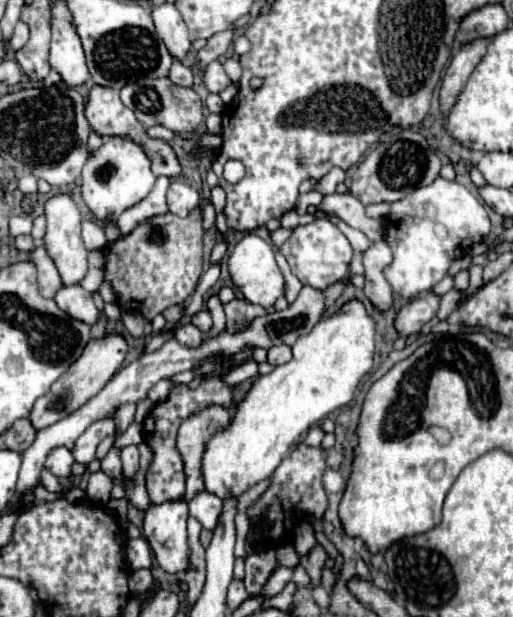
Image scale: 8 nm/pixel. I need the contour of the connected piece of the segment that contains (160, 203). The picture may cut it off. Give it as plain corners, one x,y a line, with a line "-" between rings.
159,176
153,190
149,192
147,198
143,198
139,204
131,206
129,210
125,210
119,218
117,218
117,226
121,230
121,234
129,234
137,224
141,224
143,220
157,216
157,214
165,214
167,212
167,202
165,202
165,192
169,186
169,178

